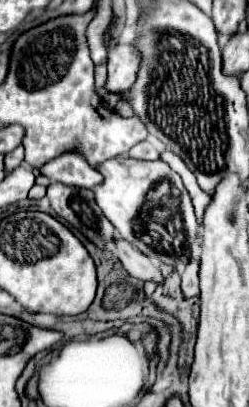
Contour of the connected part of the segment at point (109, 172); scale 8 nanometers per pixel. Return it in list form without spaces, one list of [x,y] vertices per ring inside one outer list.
[[[119,155],[117,159],[107,159],[105,163],[101,163],[101,167],[95,167],[95,169],[103,175],[103,183],[95,187],[97,205],[101,207],[105,217],[113,223],[113,227],[119,231],[119,235],[123,239],[127,239],[129,243],[133,243],[135,247],[139,247],[145,255],[153,255],[153,251],[149,251],[149,247],[145,247],[145,243],[141,243],[141,239],[137,239],[137,235],[133,235],[133,219],[137,219],[137,215],[141,215],[141,207],[145,207],[145,195],[147,195],[149,187],[153,183],[159,183],[161,179],[171,181],[171,183],[175,181],[177,195],[181,195],[181,219],[185,219],[185,239],[189,239],[189,243],[193,243],[197,239],[197,221],[193,215],[193,205],[191,205],[189,193],[185,191],[181,177],[165,161],[161,161],[161,159],[141,161],[141,159],[131,159],[129,155]]]

